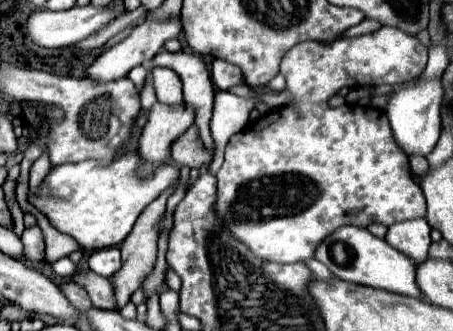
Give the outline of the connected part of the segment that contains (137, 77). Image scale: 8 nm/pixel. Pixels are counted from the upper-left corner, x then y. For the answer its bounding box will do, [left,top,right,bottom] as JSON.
[128,66,148,90]

